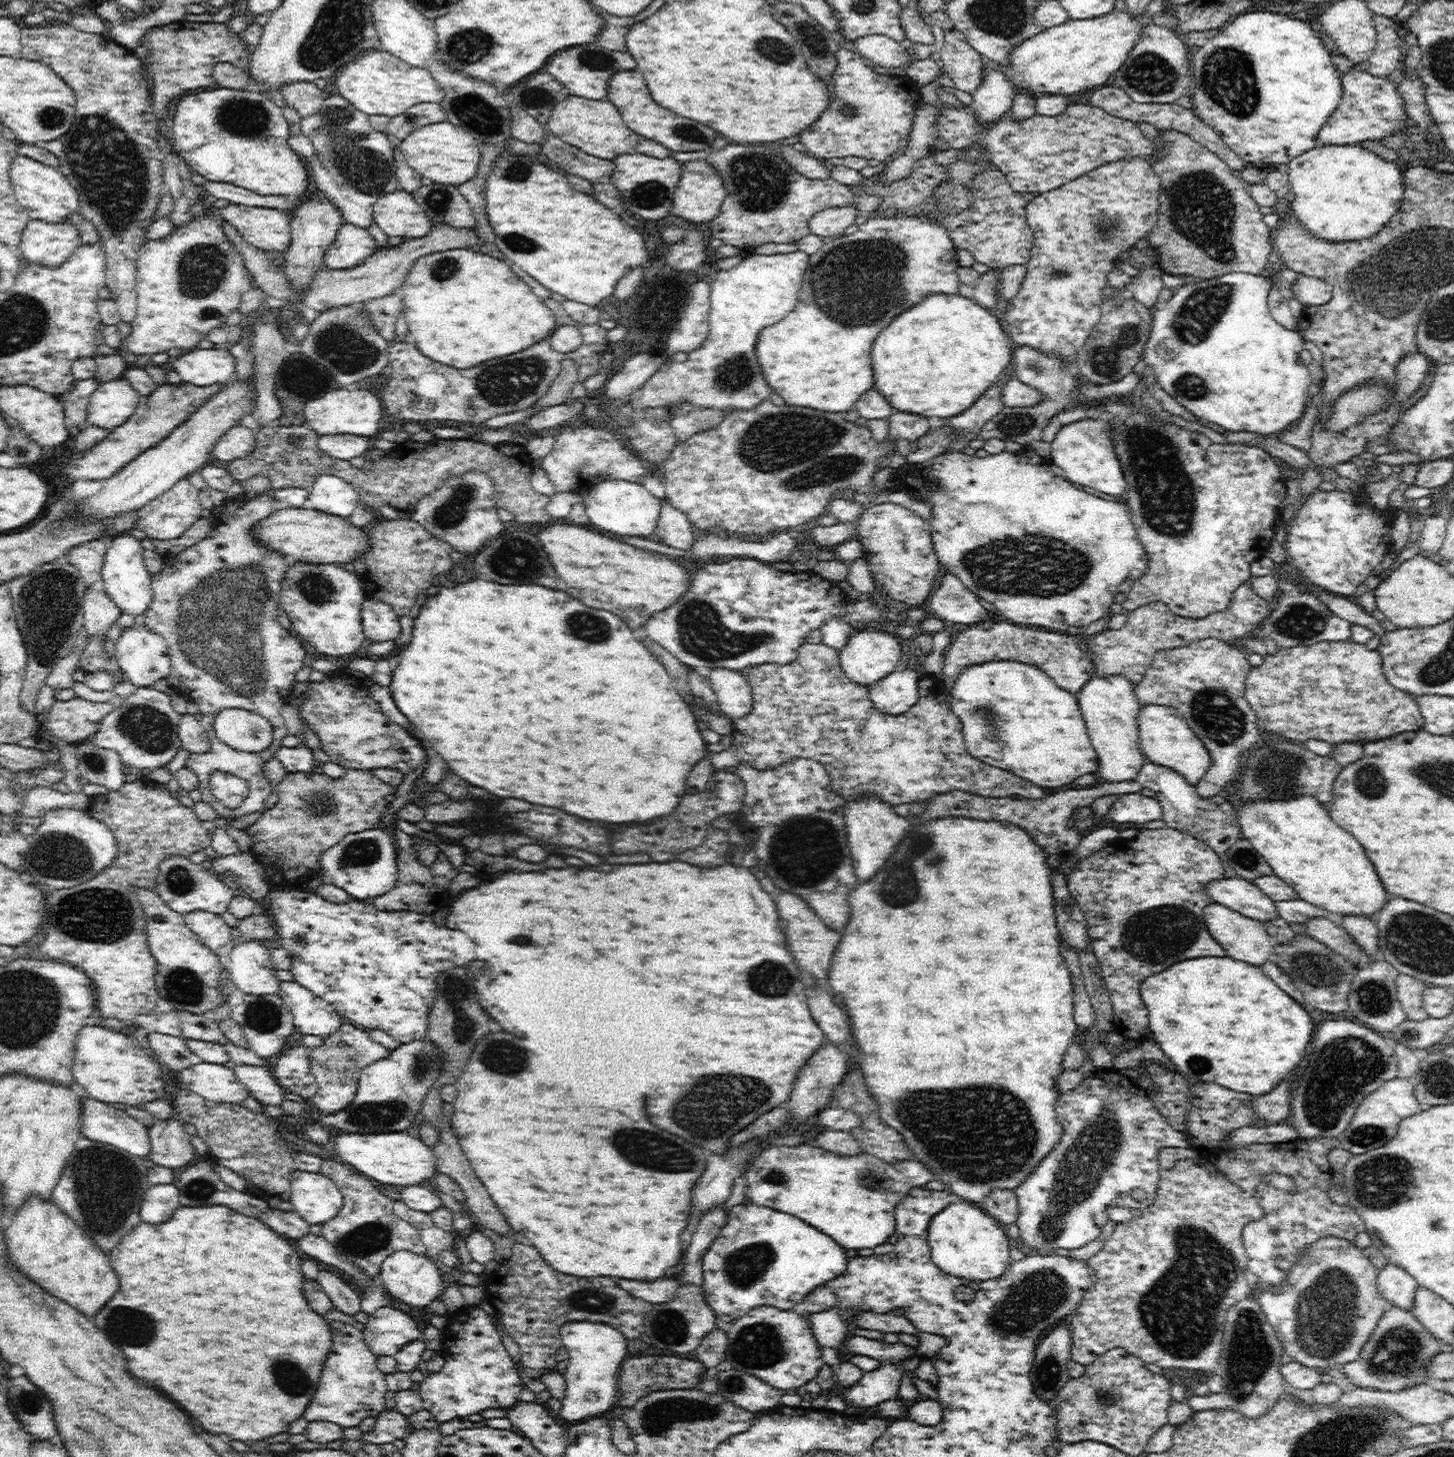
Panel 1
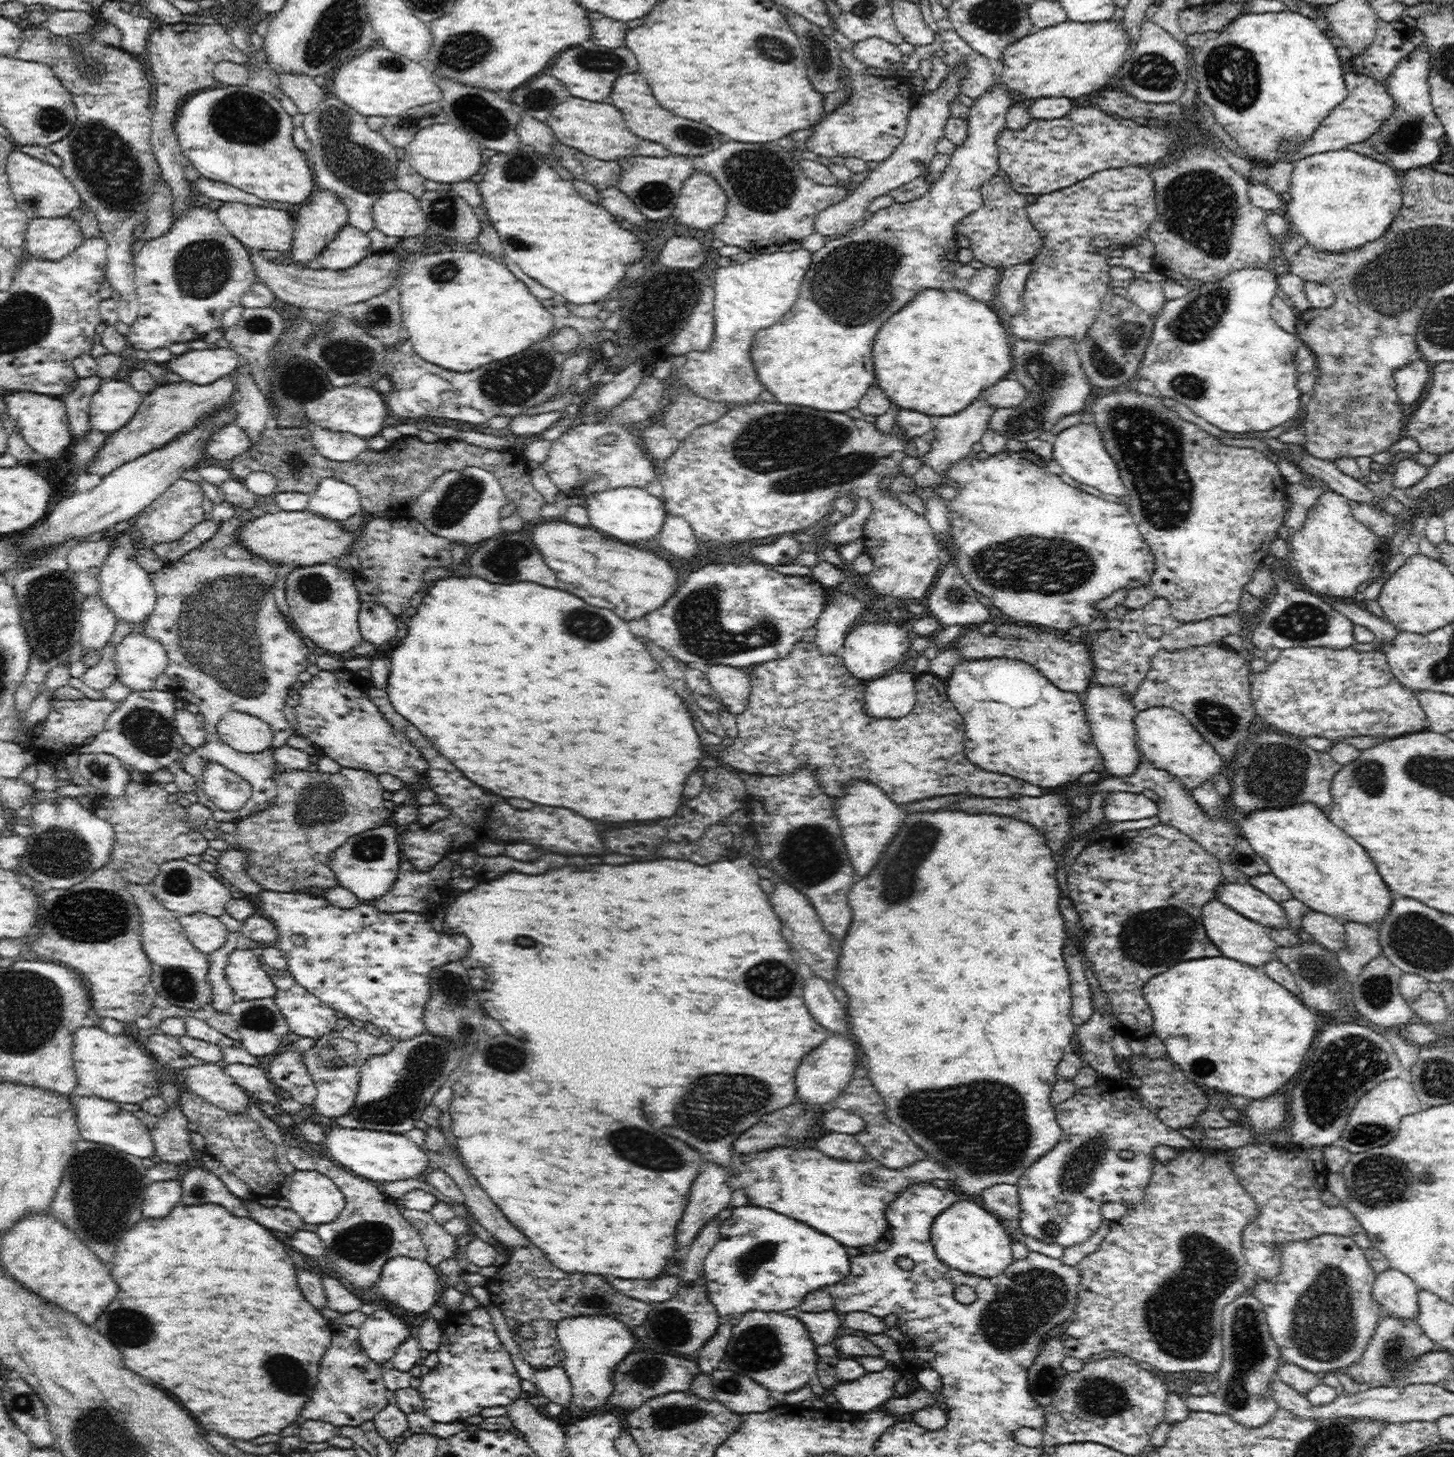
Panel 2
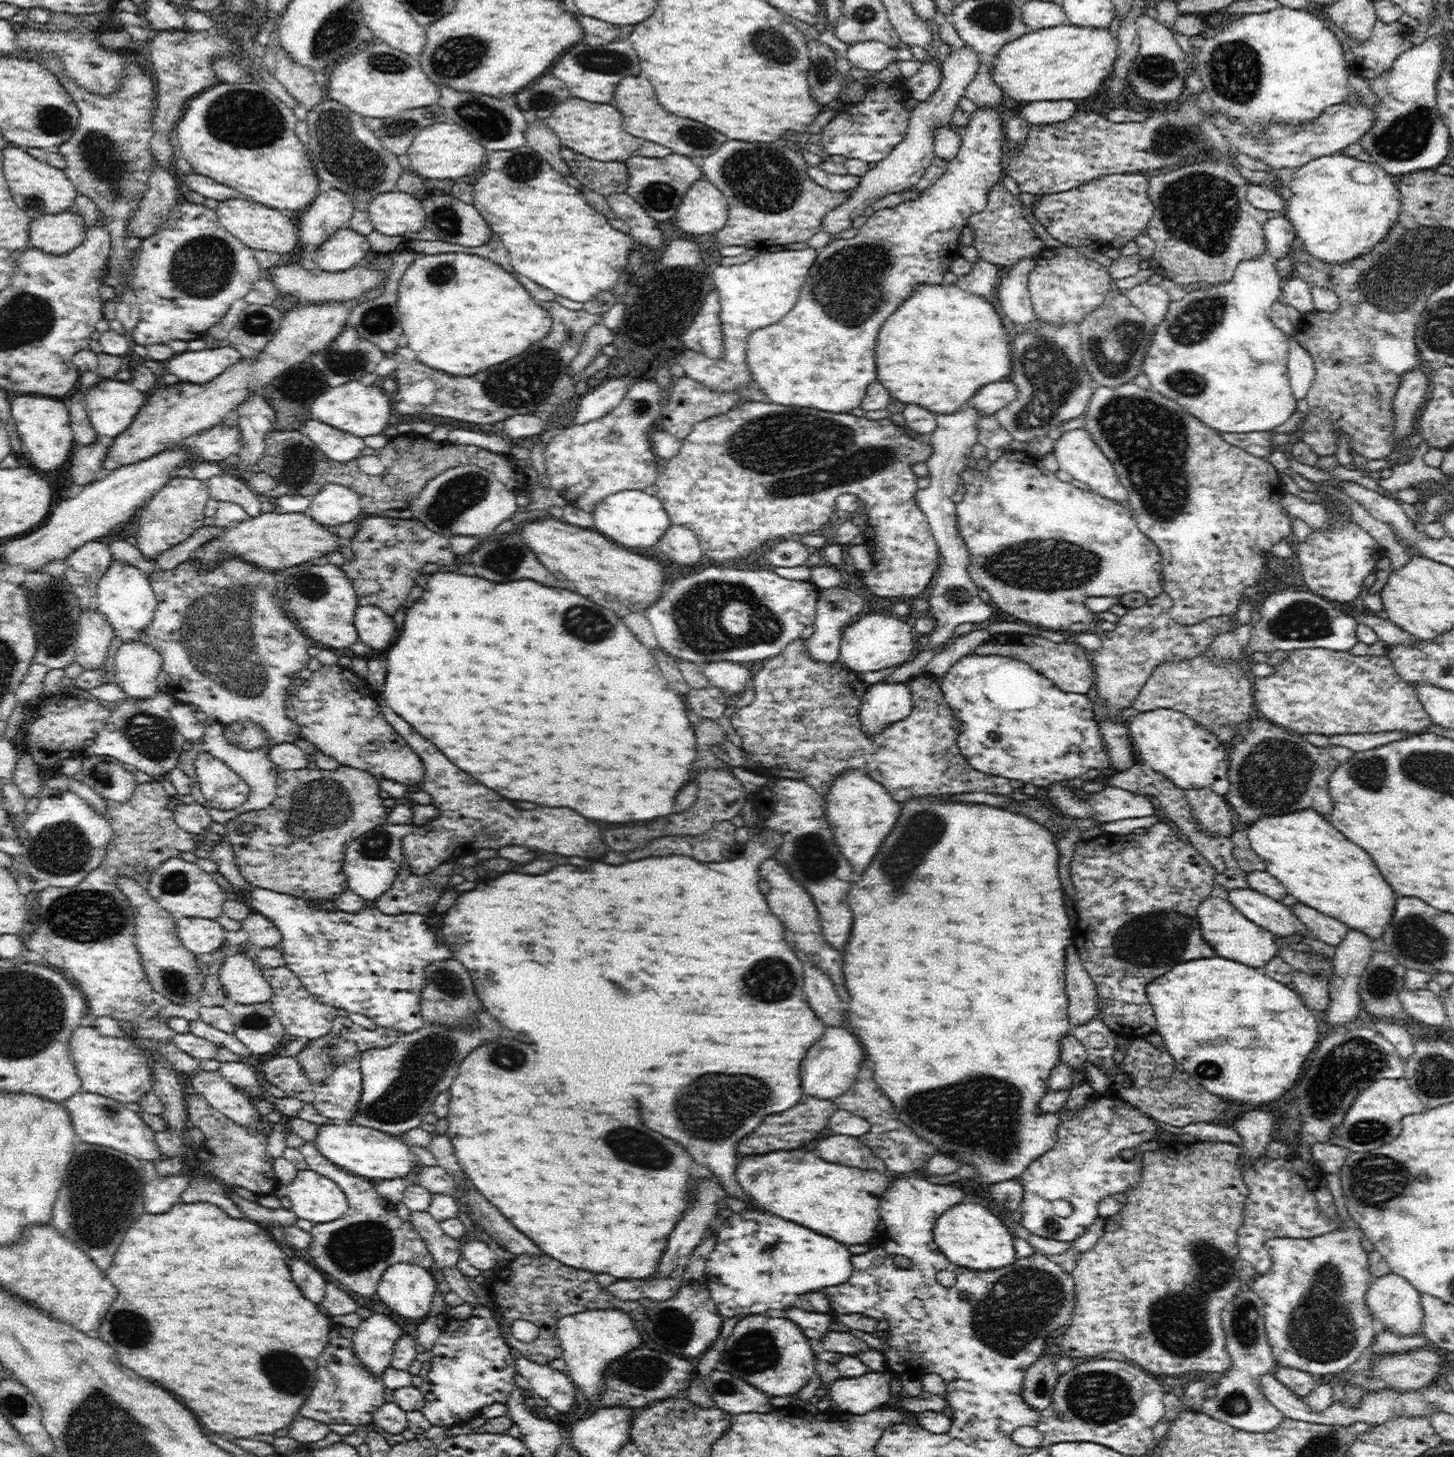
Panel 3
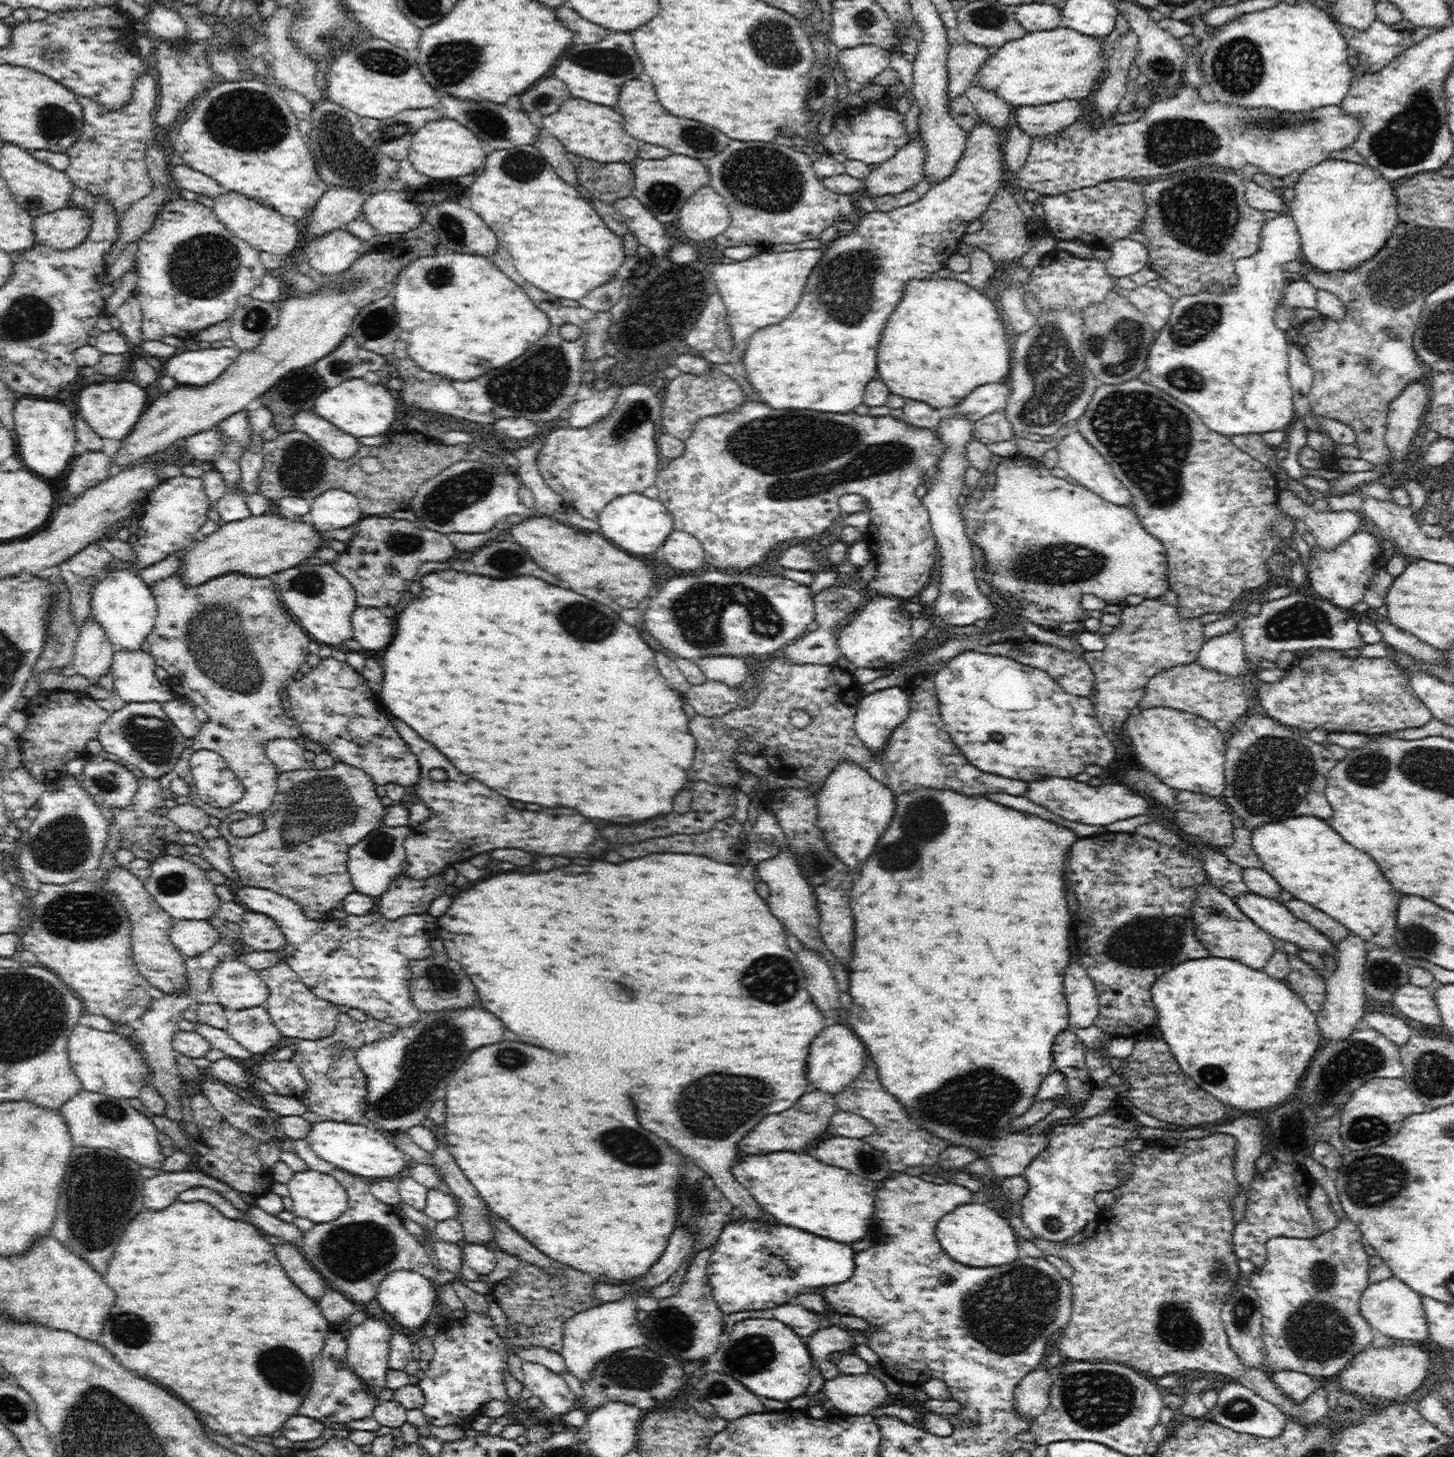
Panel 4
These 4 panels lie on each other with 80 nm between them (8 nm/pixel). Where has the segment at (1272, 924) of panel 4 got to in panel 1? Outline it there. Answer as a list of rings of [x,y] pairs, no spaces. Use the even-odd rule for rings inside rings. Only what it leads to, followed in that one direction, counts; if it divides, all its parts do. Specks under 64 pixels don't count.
[[[1242,876],[1212,880],[1204,890],[1217,902],[1254,920],[1278,918],[1275,902],[1259,887]]]

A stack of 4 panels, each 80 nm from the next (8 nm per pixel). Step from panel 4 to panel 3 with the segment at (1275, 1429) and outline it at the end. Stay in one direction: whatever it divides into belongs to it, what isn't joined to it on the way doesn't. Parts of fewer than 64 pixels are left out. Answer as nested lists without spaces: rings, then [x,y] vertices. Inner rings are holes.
[[[1245,1287],[1240,1288],[1225,1306],[1220,1317],[1226,1337],[1226,1351],[1232,1362],[1216,1384],[1217,1394],[1204,1398],[1201,1408],[1204,1414],[1246,1432],[1270,1432],[1278,1428],[1284,1418],[1284,1414],[1266,1398],[1259,1387],[1261,1376],[1274,1372],[1278,1366],[1265,1330],[1264,1307],[1264,1301]]]

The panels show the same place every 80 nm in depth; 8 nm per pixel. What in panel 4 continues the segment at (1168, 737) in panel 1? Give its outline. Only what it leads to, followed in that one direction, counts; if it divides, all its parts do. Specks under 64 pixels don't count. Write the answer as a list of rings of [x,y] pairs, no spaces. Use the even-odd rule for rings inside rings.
[[[1168,707],[1142,709],[1140,714],[1130,714],[1123,729],[1132,739],[1137,765],[1152,772],[1160,781],[1178,791],[1190,791],[1222,798],[1226,786],[1225,754],[1227,743],[1222,732],[1204,718],[1186,711]]]

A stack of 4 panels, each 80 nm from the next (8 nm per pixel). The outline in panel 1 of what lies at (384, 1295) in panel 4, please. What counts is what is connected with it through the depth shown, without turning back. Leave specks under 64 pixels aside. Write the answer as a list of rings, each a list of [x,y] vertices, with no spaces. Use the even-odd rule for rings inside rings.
[[[398,1250],[388,1256],[382,1264],[379,1278],[387,1292],[396,1300],[418,1307],[428,1306],[442,1293],[442,1274],[428,1256],[420,1256],[411,1250]]]

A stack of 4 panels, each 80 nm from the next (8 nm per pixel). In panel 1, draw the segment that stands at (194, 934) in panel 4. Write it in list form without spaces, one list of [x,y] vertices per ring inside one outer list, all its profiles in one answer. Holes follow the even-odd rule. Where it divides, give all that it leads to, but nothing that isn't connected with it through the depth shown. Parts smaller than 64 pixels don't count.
[[[196,910],[185,913],[184,920],[188,928],[197,934],[202,944],[214,954],[218,954],[222,950],[222,946],[230,944],[232,940],[232,927],[226,924],[220,914]]]

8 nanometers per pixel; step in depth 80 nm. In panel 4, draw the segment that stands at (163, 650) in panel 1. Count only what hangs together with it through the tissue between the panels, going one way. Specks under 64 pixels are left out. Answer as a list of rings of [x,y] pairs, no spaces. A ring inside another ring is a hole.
[[[116,649],[111,664],[114,694],[124,702],[168,702],[175,697],[169,684],[156,679],[156,661],[150,652]]]

